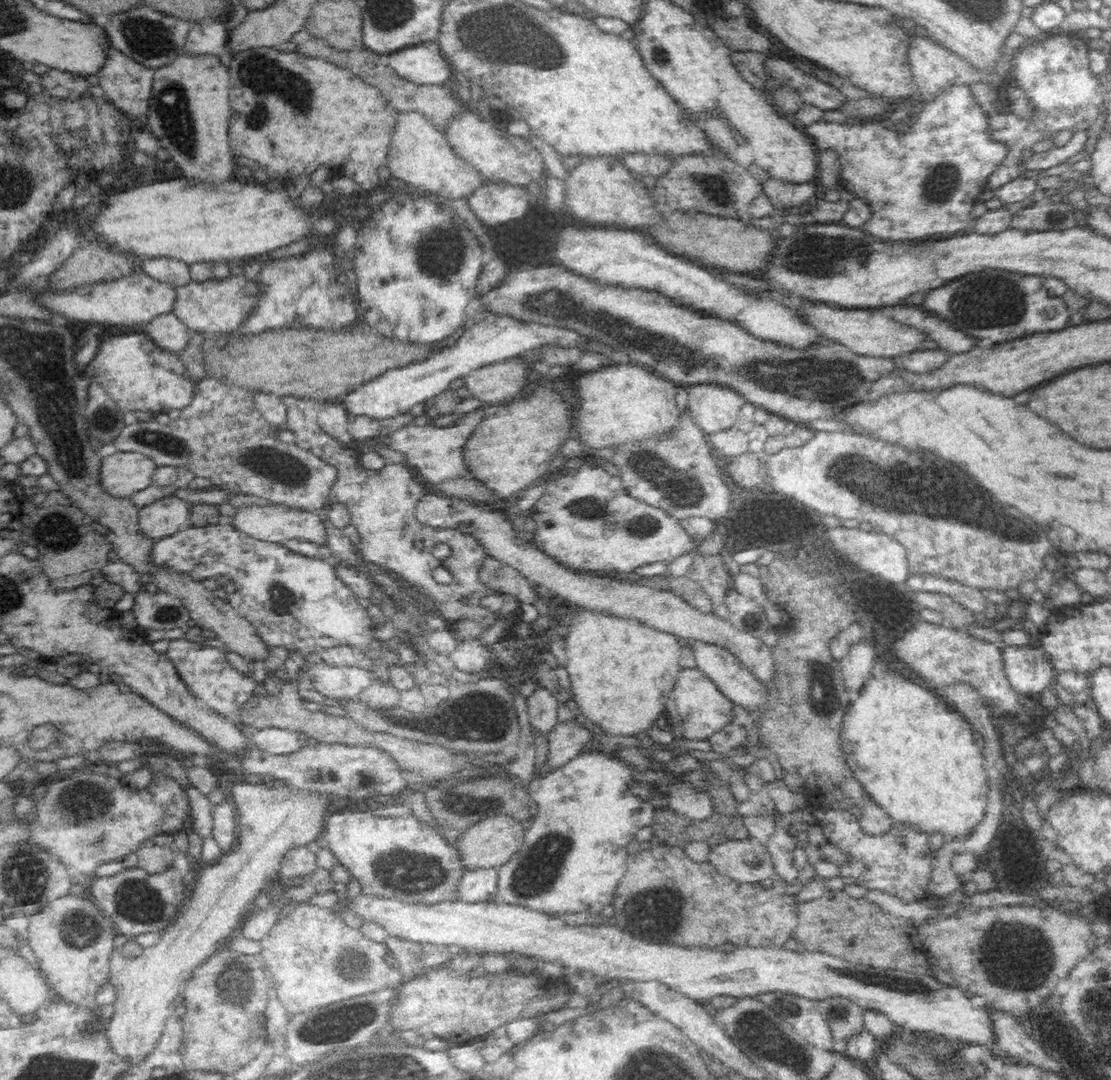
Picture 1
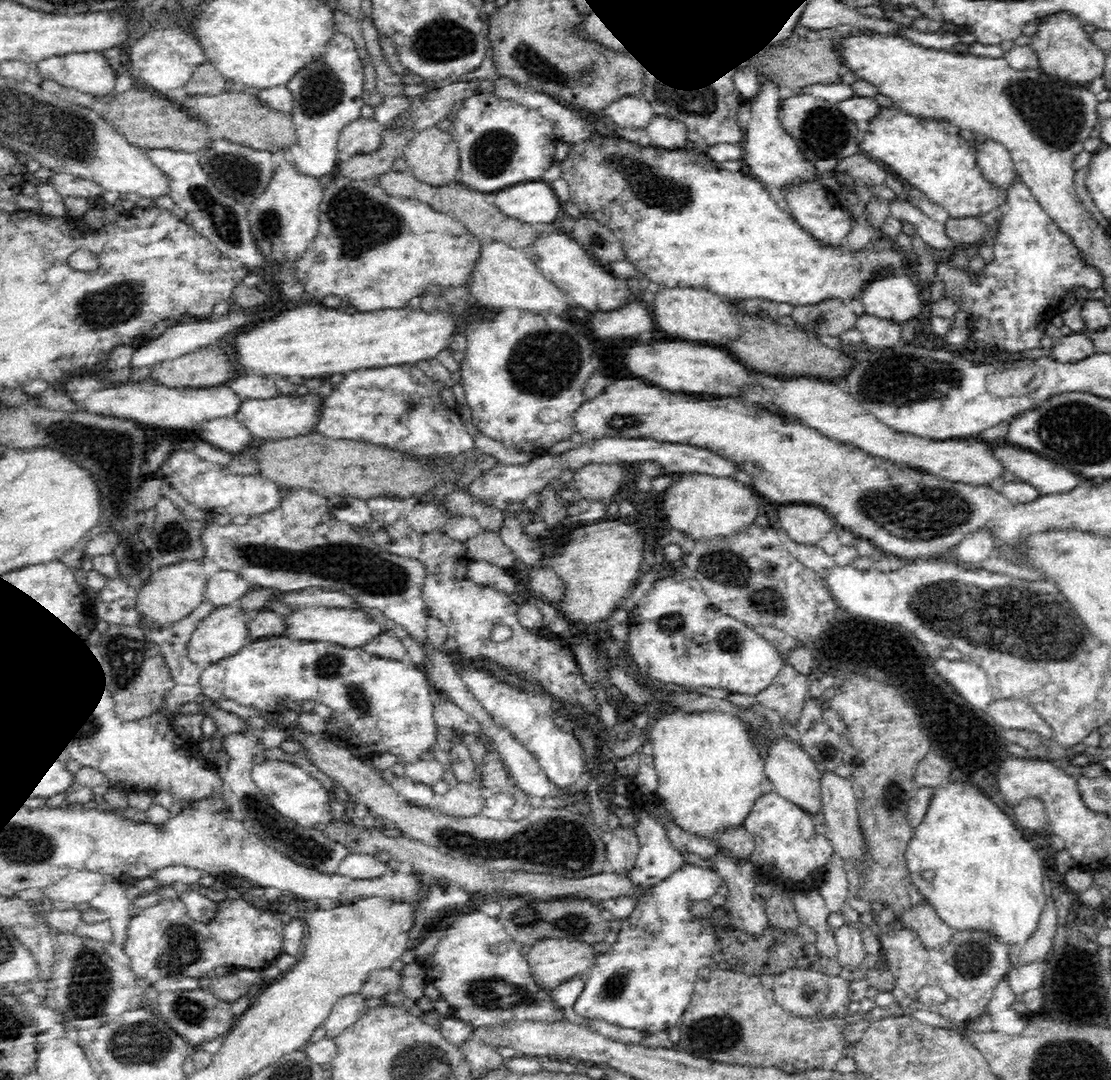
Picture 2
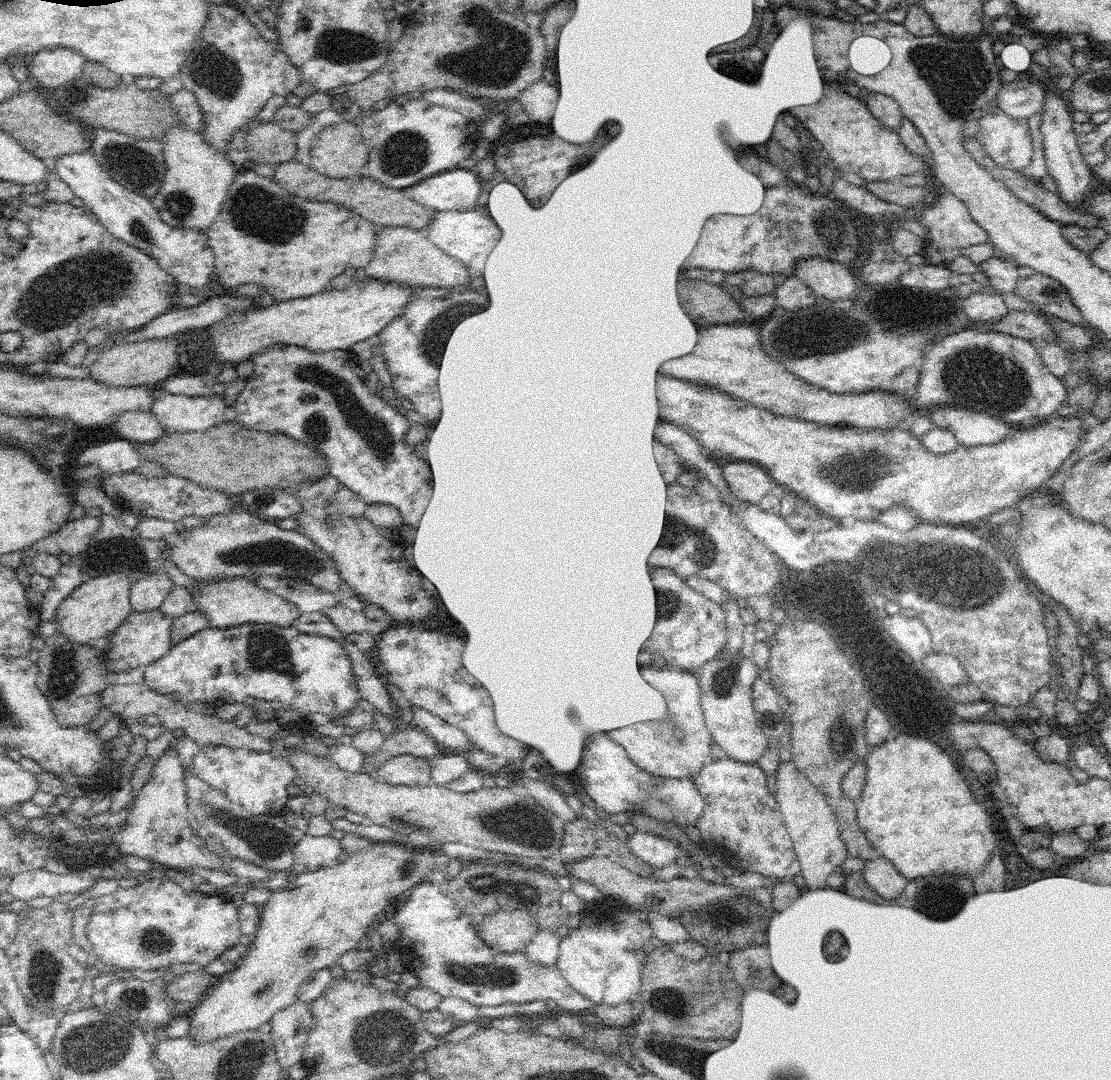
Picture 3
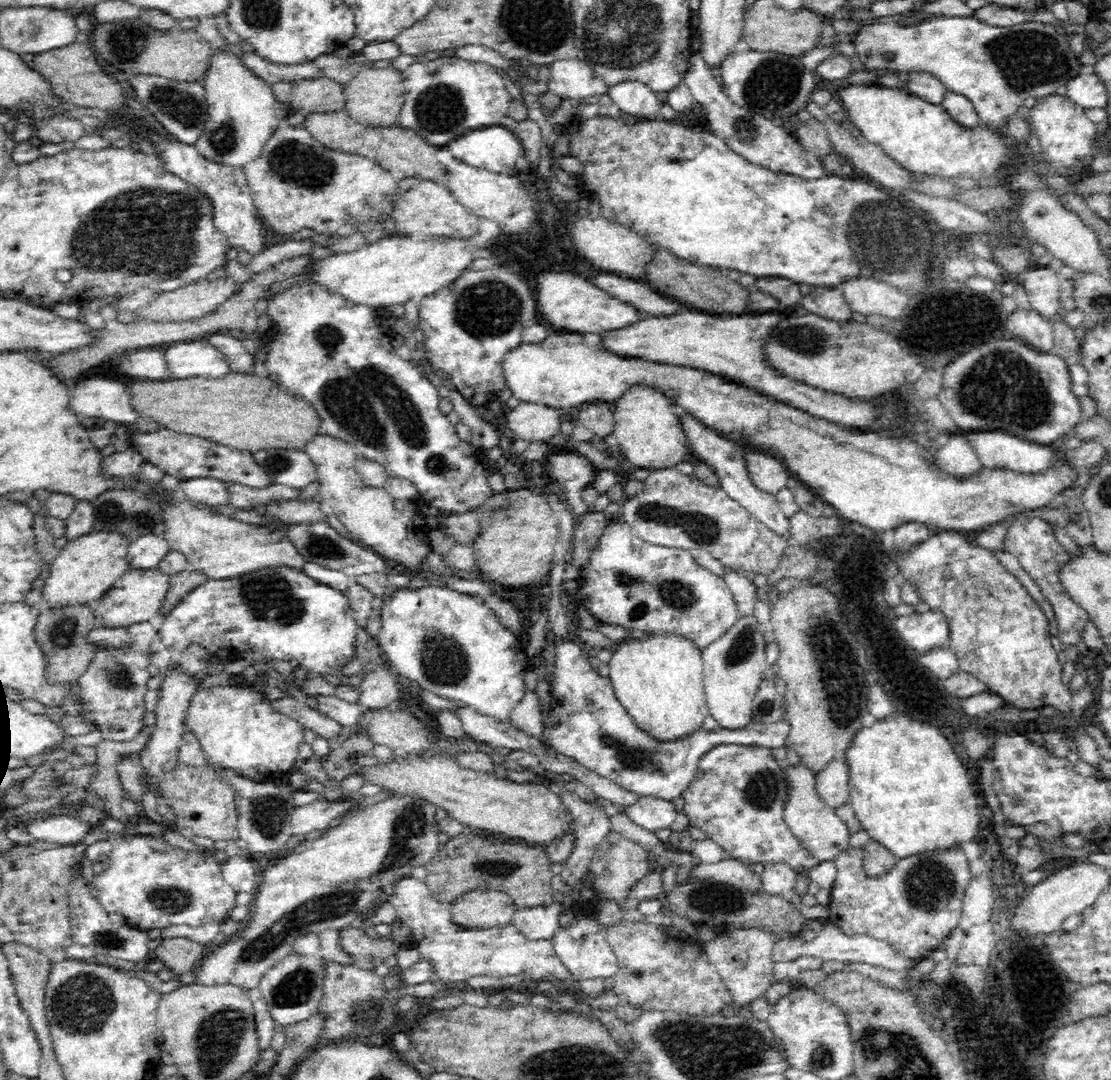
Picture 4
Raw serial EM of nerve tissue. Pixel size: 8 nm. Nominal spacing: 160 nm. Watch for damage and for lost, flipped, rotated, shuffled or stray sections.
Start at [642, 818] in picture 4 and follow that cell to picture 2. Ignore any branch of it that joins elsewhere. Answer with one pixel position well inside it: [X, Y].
[644, 982]

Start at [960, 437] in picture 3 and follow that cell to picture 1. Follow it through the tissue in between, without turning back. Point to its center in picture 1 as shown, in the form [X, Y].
[954, 342]

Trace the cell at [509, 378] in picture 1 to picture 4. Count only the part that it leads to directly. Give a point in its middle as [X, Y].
[528, 422]

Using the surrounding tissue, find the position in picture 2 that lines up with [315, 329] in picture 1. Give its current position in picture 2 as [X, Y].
[410, 437]

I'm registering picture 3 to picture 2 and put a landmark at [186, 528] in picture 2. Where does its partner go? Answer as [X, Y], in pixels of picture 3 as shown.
[120, 530]

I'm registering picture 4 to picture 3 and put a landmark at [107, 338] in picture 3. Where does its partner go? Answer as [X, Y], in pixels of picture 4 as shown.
[137, 285]

